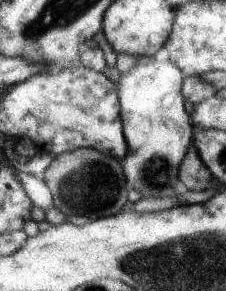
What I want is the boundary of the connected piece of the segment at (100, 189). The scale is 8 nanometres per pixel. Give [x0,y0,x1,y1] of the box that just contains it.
[43,147,131,221]

